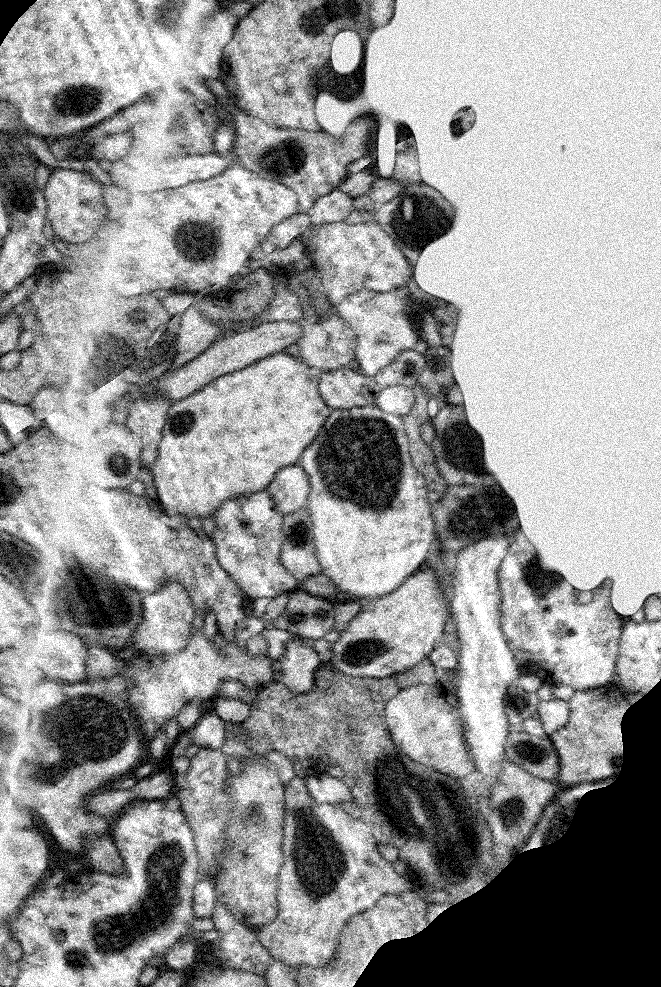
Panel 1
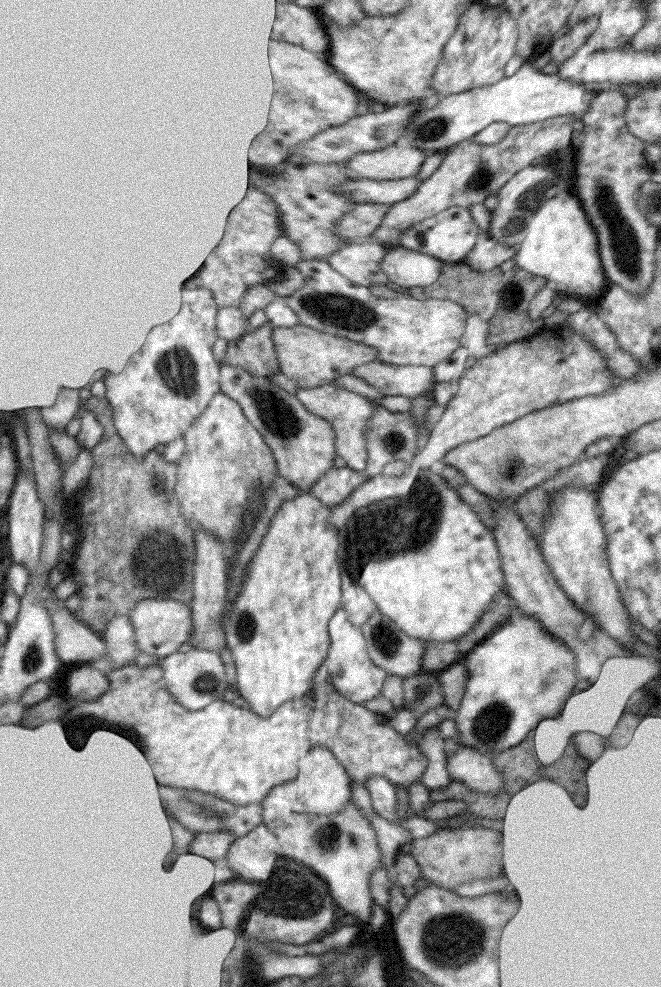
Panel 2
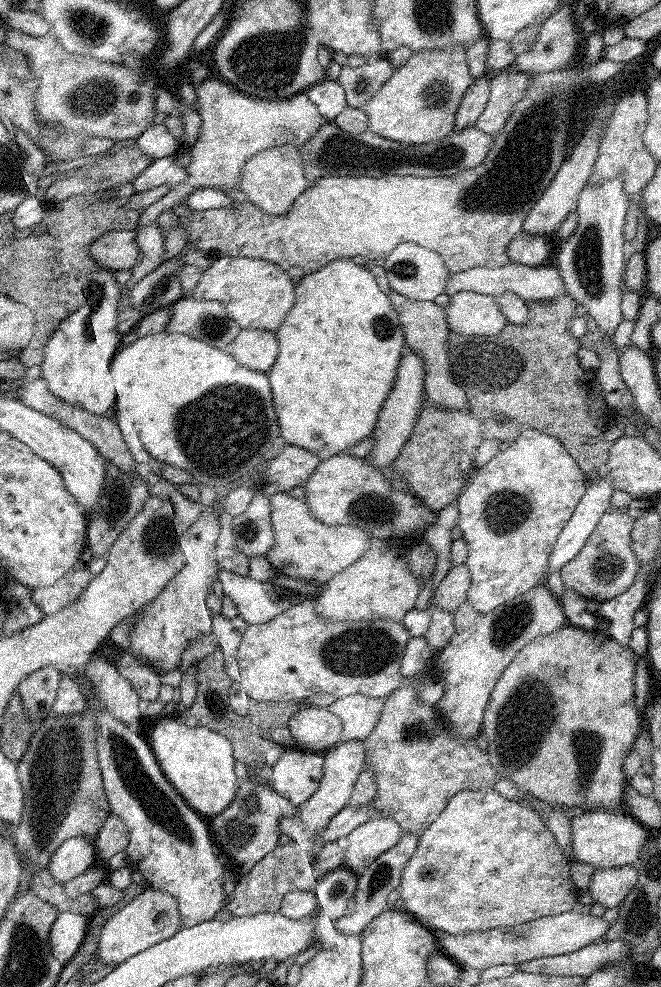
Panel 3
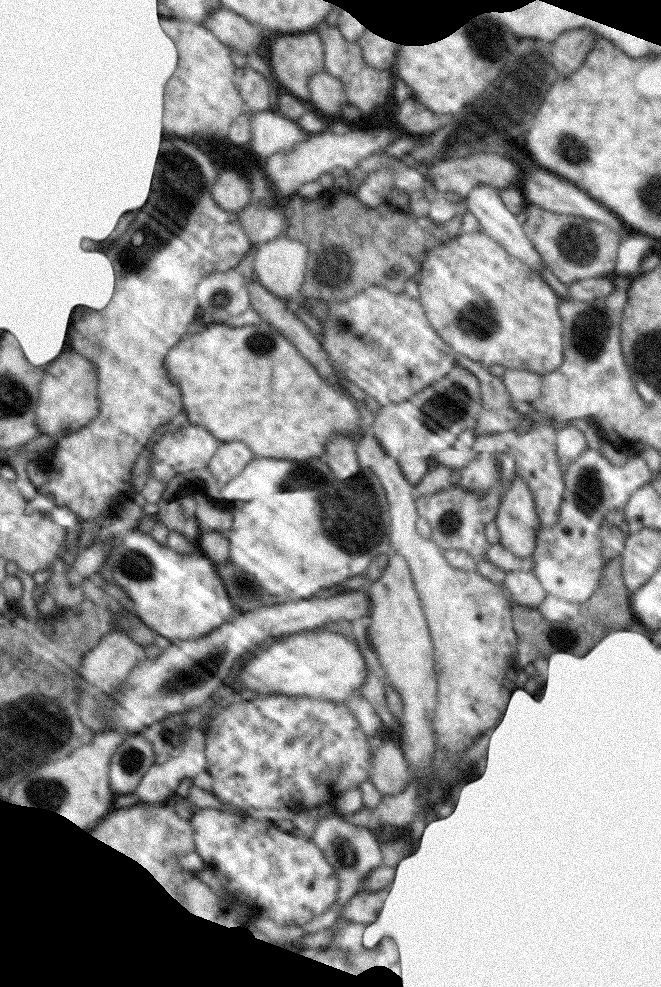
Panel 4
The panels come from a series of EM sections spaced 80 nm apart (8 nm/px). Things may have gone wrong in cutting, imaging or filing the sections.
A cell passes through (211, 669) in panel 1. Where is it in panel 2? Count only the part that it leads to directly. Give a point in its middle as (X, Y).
(340, 849)

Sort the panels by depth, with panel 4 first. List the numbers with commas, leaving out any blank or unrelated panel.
4, 2, 3, 1

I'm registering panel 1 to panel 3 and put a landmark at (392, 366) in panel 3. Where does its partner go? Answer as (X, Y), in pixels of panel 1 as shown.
(205, 393)

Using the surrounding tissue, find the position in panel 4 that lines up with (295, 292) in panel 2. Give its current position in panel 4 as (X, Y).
(601, 453)

